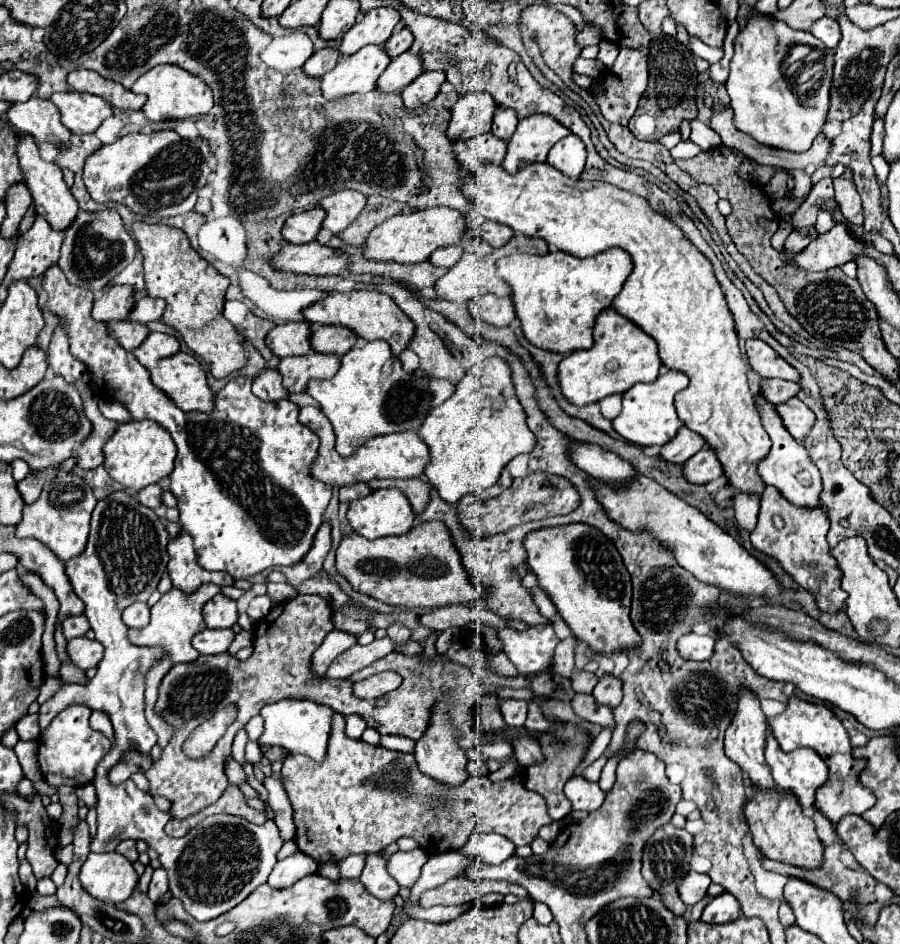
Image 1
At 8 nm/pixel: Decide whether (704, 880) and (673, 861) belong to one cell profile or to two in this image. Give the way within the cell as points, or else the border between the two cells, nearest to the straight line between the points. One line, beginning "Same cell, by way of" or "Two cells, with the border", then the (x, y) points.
Two cells, with the border (686, 907), (686, 904), (681, 900), (681, 897), (679, 896), (678, 887), (680, 886), (682, 879), (685, 876), (687, 876), (688, 871), (690, 870)

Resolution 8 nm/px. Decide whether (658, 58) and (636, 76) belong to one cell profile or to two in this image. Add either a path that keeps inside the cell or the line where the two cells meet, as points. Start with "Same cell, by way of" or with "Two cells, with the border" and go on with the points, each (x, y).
Two cells, with the border (628, 126), (648, 86), (648, 58), (645, 49)

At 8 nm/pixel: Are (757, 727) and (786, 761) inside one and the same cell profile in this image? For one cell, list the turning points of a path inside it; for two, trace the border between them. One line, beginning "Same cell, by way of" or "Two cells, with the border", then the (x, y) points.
Two cells, with the border (769, 734), (768, 737), (766, 737), (766, 748), (764, 751), (764, 757), (767, 761), (767, 764), (769, 765), (771, 776), (775, 781), (776, 787)

